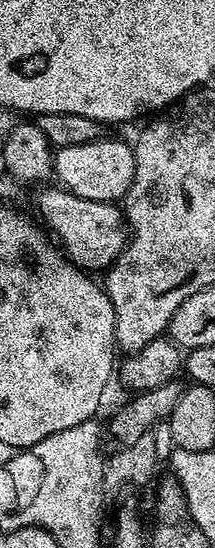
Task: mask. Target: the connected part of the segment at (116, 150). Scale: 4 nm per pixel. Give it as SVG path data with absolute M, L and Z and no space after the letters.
M101 137L84 145L66 145L55 152L54 162L59 186L90 201L116 203L123 200L134 181L134 150L120 139Z

